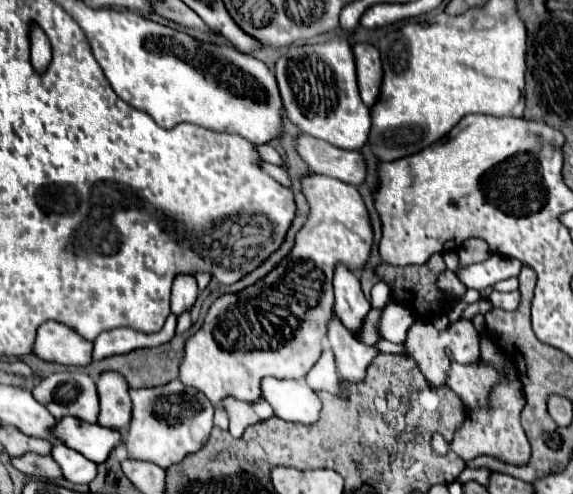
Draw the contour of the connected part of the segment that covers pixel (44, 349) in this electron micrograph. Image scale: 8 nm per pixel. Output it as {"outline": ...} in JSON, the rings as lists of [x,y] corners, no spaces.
{"outline":[[[45,322],[37,330],[33,354],[45,362],[63,366],[87,366],[91,364],[91,342],[79,338],[79,334],[59,326],[57,322]]]}

